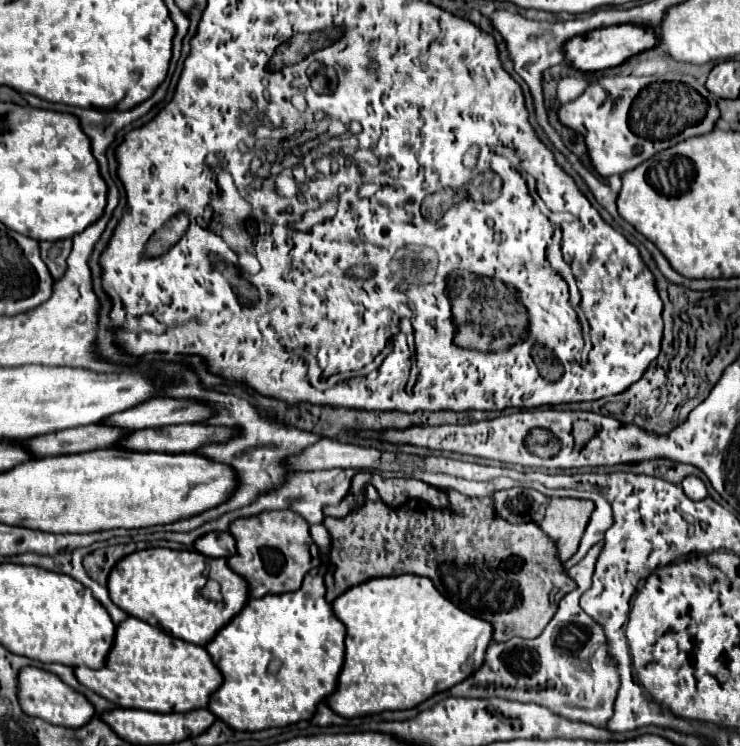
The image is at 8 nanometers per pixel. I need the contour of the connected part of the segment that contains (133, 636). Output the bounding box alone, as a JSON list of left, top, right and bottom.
[74,616,224,712]

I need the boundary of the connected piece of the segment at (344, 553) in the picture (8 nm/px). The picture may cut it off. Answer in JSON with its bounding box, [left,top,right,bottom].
[324,488,576,642]

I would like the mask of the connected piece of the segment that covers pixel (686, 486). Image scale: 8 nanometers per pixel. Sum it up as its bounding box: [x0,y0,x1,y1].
[682,476,706,500]

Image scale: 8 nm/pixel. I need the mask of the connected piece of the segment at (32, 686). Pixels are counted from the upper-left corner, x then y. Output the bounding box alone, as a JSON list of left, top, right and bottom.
[18,666,96,728]

